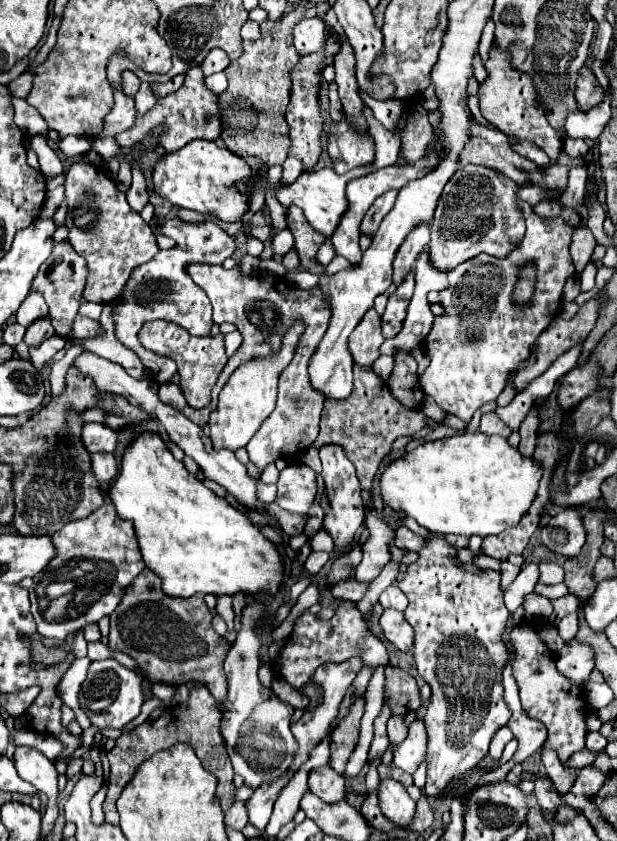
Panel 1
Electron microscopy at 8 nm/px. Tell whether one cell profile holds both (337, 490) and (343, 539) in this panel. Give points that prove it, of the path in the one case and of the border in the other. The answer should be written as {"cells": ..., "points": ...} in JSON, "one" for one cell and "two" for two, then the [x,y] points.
{"cells":"one","points":[[341,515]]}

